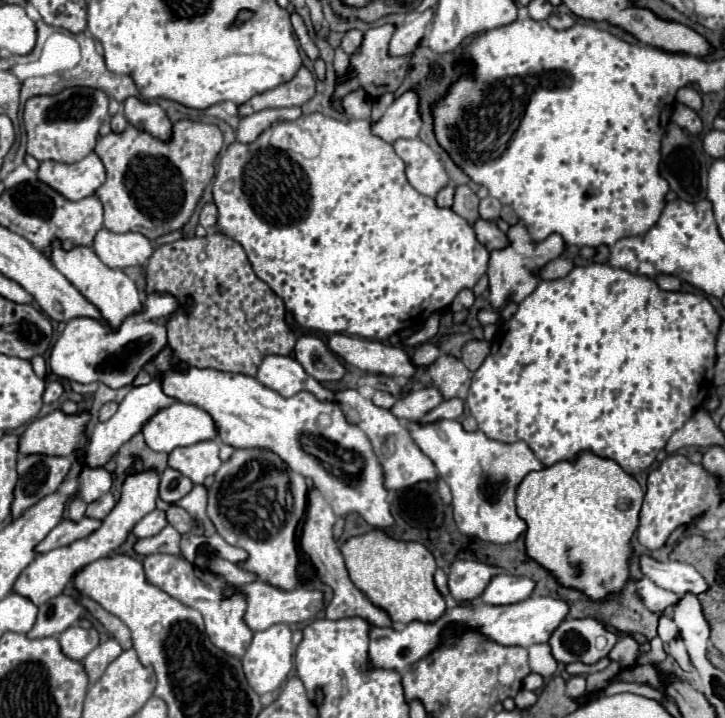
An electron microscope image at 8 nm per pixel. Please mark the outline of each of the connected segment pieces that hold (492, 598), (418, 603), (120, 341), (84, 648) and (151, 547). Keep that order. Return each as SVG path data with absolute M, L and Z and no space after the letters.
M496 574L486 586L482 600L486 604L512 604L528 598L532 594L534 582L530 578L510 576L510 574Z
M370 530L348 538L340 544L340 550L346 558L346 568L354 586L358 586L374 606L382 606L394 624L408 624L412 620L434 622L444 614L446 602L436 590L432 578L436 562L426 546L394 540L382 530Z
M150 294L144 300L144 312L126 318L118 332L92 318L74 318L66 324L50 352L50 370L66 380L88 384L104 382L110 388L132 384L134 376L166 346L166 320L176 312L176 298L170 294Z
M72 626L66 632L62 632L58 636L60 646L62 646L62 654L66 654L68 658L82 662L96 646L98 646L98 632L94 628L86 630L80 626Z
M166 526L156 536L136 542L134 552L140 556L154 554L154 552L166 552L166 554L180 556L180 534L172 526Z

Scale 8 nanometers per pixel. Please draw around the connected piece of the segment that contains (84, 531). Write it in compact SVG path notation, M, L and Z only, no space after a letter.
M82 518L80 522L62 520L56 528L52 528L48 532L48 536L34 548L34 552L36 554L46 554L46 552L50 552L58 546L68 546L68 544L92 534L98 526L100 526L100 522L92 520L92 518Z

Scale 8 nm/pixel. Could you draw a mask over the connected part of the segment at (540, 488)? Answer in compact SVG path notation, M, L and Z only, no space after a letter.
M580 452L576 460L530 472L518 486L516 510L526 522L526 556L548 570L560 586L582 592L592 602L608 602L630 580L632 536L644 492L614 460Z

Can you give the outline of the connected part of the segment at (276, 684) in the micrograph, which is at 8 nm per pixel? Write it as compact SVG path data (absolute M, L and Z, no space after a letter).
M274 624L268 630L254 632L252 644L248 646L242 658L242 666L244 666L244 674L246 674L250 688L258 696L278 690L292 670L292 632L290 628L286 624Z

